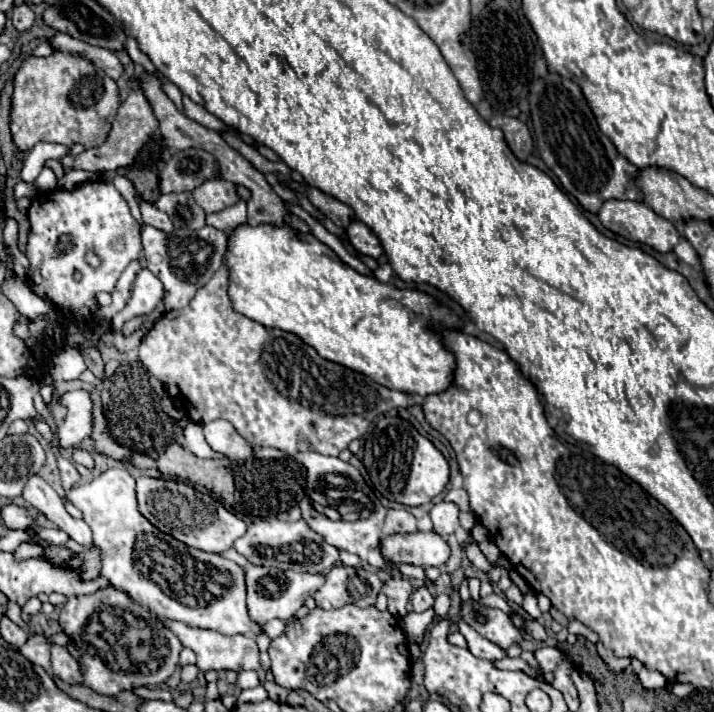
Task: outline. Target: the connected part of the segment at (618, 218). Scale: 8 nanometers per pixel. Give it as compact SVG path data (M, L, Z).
M605 200L601 210L599 210L599 220L603 222L603 226L627 240L633 242L641 242L647 244L659 252L669 252L673 250L673 246L679 242L679 230L675 228L675 224L659 214L655 214L649 206L645 206L643 202L635 202L635 200Z

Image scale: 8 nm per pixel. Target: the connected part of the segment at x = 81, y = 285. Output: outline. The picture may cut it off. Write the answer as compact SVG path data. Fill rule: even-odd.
M95 180L87 182L83 186L77 186L75 190L49 190L43 194L37 194L37 198L31 198L31 208L27 212L31 230L29 230L29 244L27 244L27 258L29 258L29 288L35 296L39 296L49 306L55 306L77 320L77 324L83 328L85 322L93 322L95 314L99 310L97 292L113 292L121 272L129 266L131 260L141 256L141 232L137 220L131 216L131 210L127 202L121 198L117 188L109 182ZM87 252L95 252L101 260L97 268L89 266L85 260ZM75 272L81 274L79 280L75 280Z

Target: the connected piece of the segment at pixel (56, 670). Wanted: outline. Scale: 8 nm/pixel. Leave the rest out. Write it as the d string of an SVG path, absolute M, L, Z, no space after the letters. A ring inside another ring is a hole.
M51 646L51 674L71 686L83 684L79 662L63 646Z

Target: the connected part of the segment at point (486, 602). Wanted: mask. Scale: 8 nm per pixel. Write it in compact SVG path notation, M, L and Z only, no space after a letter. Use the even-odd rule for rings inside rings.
M496 593L487 596L487 598L479 598L479 600L473 600L473 598L471 598L471 602L473 602L473 604L481 604L481 606L496 607L503 610L506 614L509 614L510 618L513 617L514 609L502 596Z

